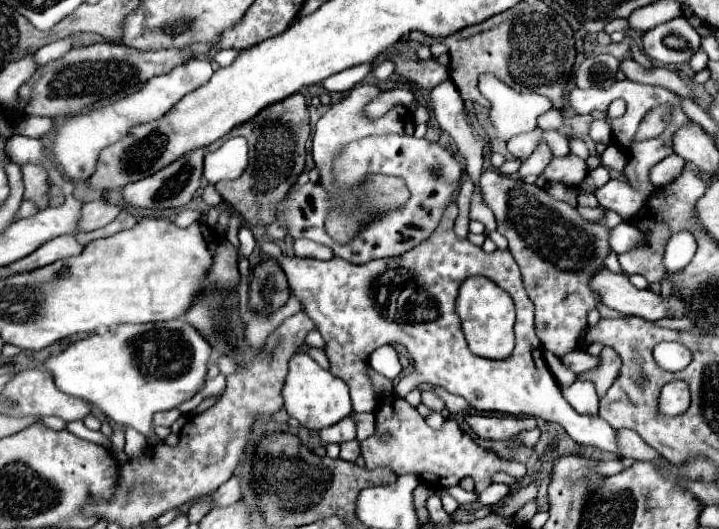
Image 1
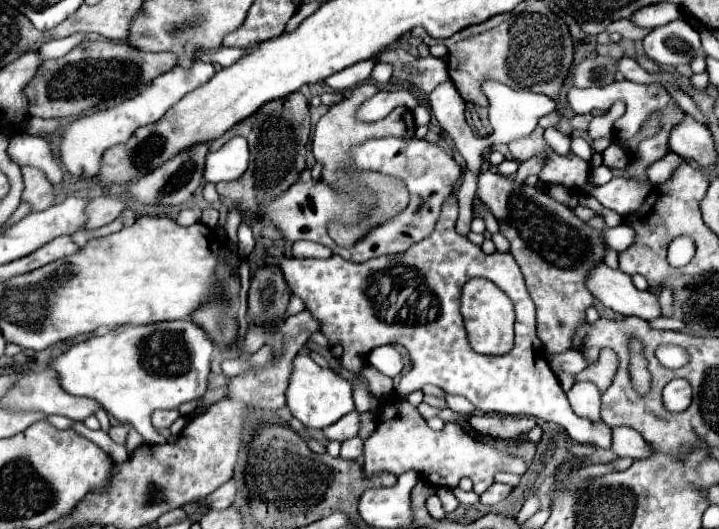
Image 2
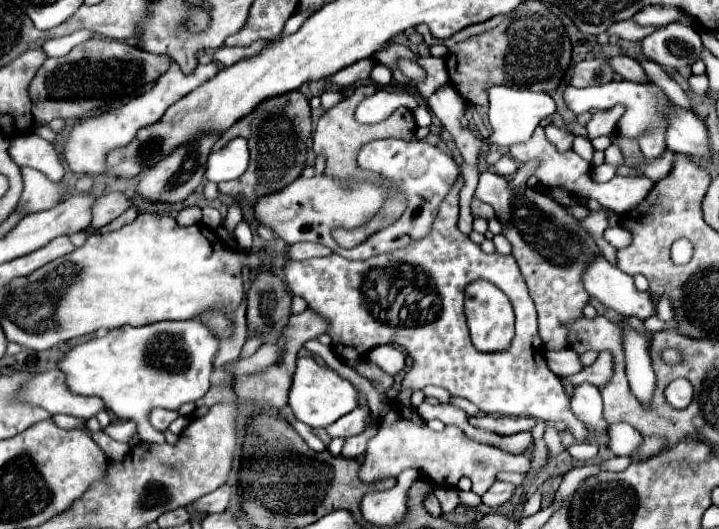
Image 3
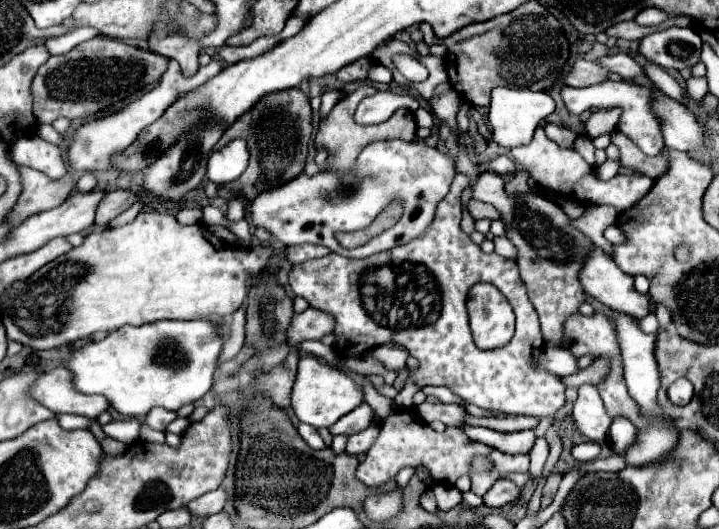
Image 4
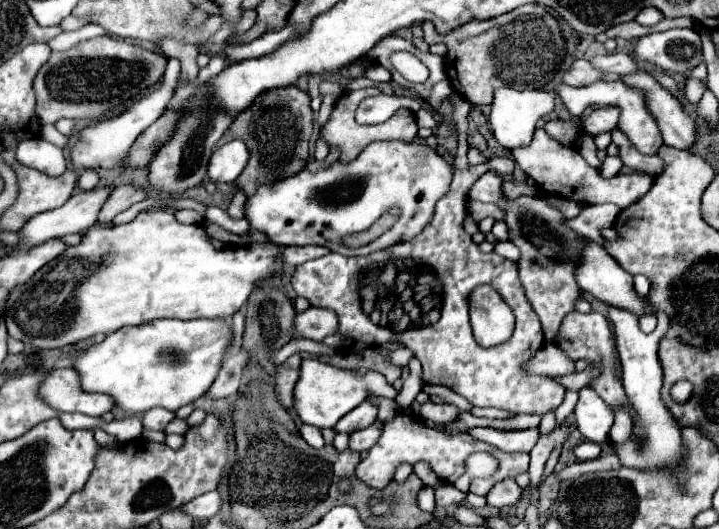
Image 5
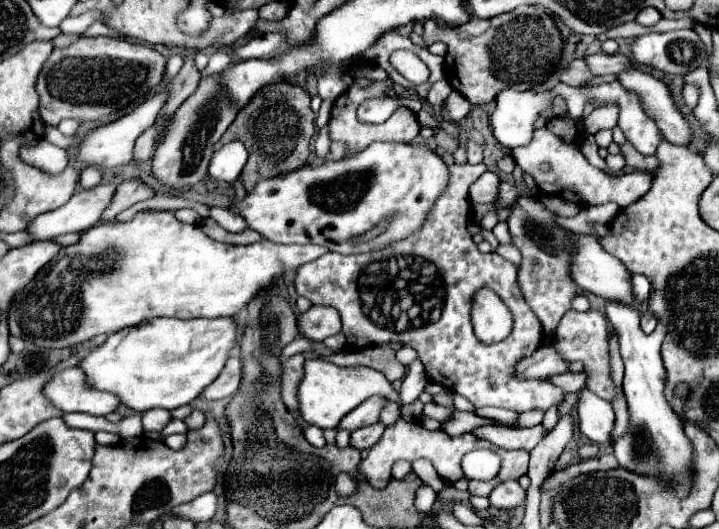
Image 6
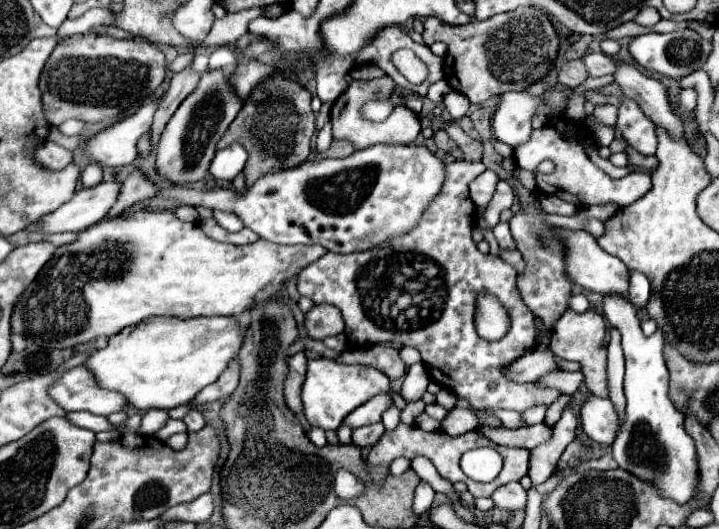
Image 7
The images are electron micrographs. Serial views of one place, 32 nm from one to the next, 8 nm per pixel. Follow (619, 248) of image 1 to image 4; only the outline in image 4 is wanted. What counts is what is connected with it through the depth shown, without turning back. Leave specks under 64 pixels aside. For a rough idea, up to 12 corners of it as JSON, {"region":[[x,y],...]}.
{"region":[[618,226],[604,230],[610,244],[624,244],[626,234]]}

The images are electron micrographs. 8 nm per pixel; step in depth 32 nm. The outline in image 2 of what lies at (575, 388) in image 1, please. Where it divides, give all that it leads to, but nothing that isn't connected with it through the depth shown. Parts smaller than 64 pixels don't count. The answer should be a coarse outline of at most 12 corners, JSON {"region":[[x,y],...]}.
{"region":[[576,382],[566,396],[578,416],[600,420],[600,394]]}

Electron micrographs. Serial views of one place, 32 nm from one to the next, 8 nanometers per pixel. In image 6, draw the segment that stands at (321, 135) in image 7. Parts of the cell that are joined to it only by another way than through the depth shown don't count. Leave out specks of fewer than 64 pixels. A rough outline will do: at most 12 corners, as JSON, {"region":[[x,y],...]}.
{"region":[[328,126],[320,131],[315,142],[315,153],[324,157],[331,141],[328,140]]}

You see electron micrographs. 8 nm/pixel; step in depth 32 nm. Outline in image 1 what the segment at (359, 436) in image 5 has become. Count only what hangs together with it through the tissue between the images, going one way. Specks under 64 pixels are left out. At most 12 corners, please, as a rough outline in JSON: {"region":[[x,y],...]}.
{"region":[[356,440],[340,446],[340,458],[354,462],[360,456]]}

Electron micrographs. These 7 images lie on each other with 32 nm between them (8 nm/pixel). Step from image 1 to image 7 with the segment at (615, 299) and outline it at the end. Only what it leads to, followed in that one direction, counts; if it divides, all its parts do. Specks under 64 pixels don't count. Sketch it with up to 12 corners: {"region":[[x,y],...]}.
{"region":[[558,228],[566,272],[596,294],[626,296],[630,274],[588,232]]}

